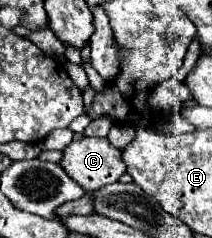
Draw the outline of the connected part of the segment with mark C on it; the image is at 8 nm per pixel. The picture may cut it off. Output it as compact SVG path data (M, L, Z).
M83 137L81 141L73 141L63 151L61 167L85 191L97 191L103 185L115 183L125 173L121 151L107 139L99 137Z

